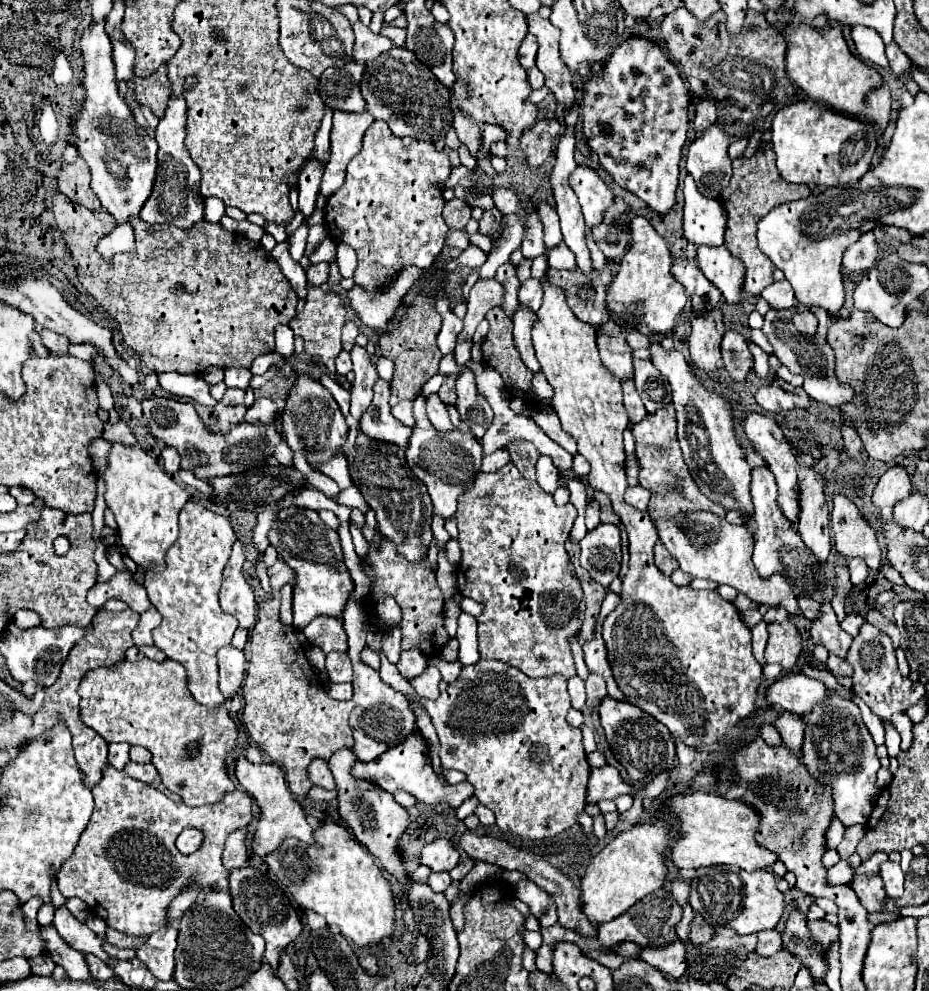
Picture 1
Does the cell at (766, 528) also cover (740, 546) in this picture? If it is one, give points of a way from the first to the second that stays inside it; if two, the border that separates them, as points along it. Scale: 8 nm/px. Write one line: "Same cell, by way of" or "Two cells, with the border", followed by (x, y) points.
Two cells, with the border (753, 522), (754, 526), (756, 526), (754, 549), (752, 550), (752, 560), (755, 569), (764, 578), (779, 574), (787, 581)

